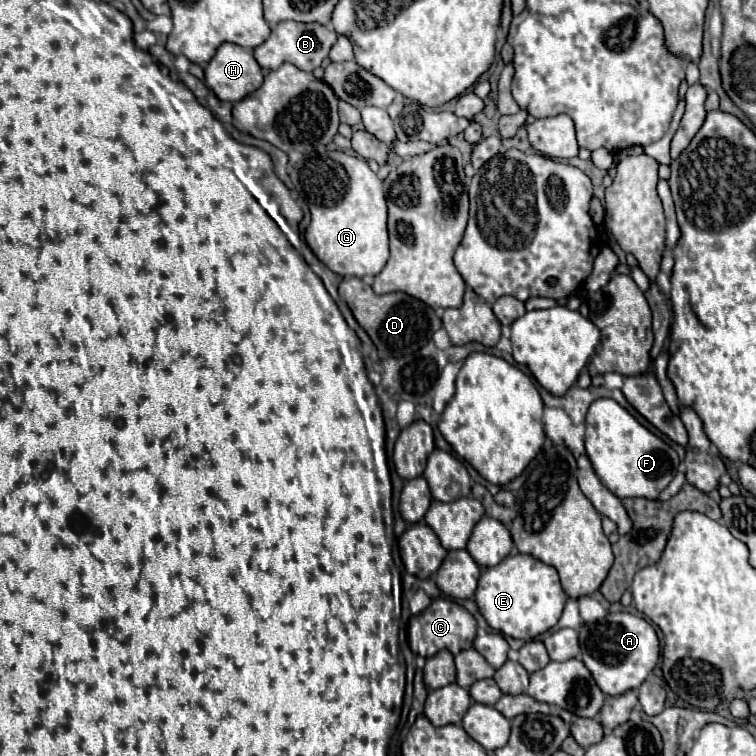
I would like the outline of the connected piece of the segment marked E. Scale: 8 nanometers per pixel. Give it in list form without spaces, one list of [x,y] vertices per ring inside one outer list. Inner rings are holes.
[[[518,552],[510,554],[500,564],[486,568],[476,588],[476,604],[484,620],[496,632],[526,642],[534,640],[558,622],[564,602],[566,594],[560,586],[558,572],[540,560]]]

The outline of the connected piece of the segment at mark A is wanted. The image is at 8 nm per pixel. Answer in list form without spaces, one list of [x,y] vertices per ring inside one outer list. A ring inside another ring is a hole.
[[[618,612],[608,614],[600,622],[584,624],[580,628],[582,662],[590,668],[598,688],[608,696],[620,696],[628,690],[638,690],[642,680],[654,670],[660,656],[660,642],[654,628],[640,616]]]

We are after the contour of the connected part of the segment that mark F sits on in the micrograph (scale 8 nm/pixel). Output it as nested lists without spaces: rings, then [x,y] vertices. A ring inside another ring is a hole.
[[[610,398],[596,400],[586,414],[586,454],[594,464],[594,472],[602,476],[602,484],[618,498],[640,496],[656,500],[674,478],[674,468],[680,464],[678,454],[670,444],[654,436],[628,410]]]

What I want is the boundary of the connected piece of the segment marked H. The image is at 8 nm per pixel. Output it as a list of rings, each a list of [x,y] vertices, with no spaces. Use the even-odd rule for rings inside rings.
[[[222,44],[206,64],[206,86],[224,102],[236,104],[262,86],[262,70],[252,50],[238,44]]]

